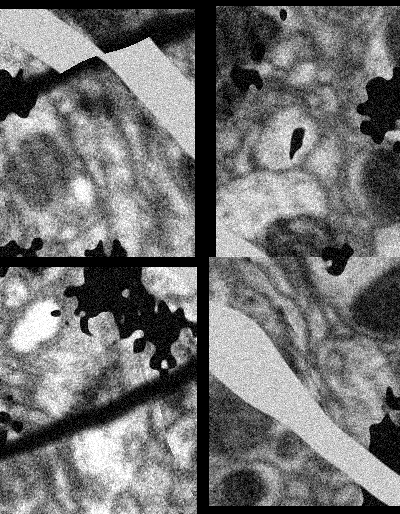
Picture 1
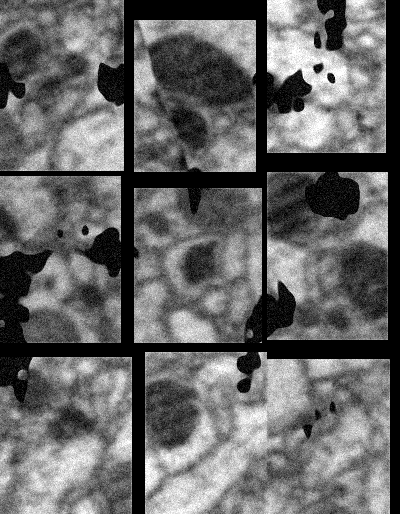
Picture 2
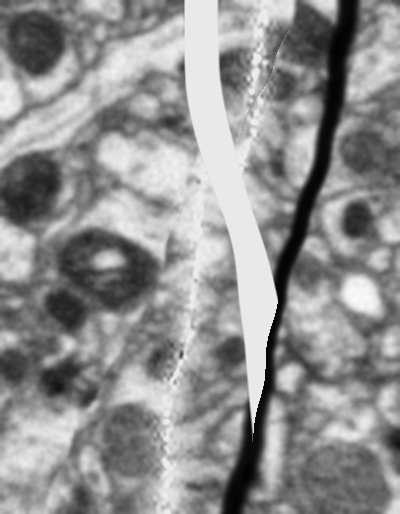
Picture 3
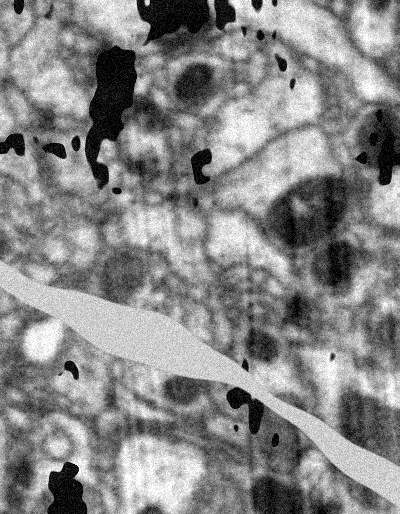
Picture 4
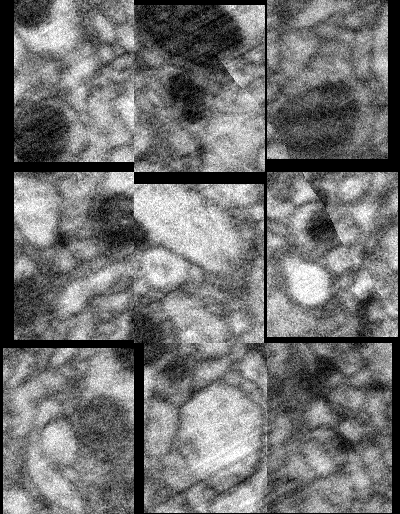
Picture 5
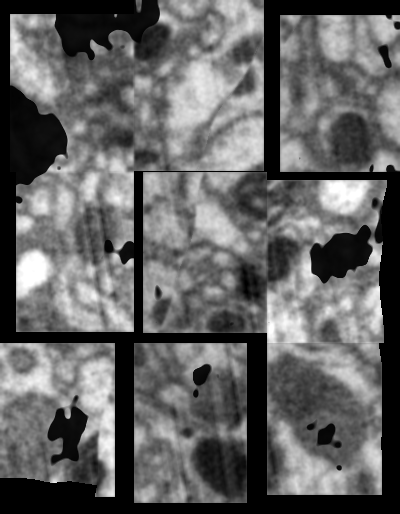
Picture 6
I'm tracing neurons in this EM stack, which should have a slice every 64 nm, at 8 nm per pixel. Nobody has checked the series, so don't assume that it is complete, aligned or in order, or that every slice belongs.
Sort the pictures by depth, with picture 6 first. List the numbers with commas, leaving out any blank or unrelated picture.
6, 4, 3, 2, 1, 5

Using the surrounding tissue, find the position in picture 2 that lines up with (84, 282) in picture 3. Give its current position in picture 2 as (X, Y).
(354, 293)

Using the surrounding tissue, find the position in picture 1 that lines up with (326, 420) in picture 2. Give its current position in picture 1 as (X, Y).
(284, 280)

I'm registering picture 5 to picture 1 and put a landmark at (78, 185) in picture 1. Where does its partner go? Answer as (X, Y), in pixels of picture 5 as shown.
(67, 436)

